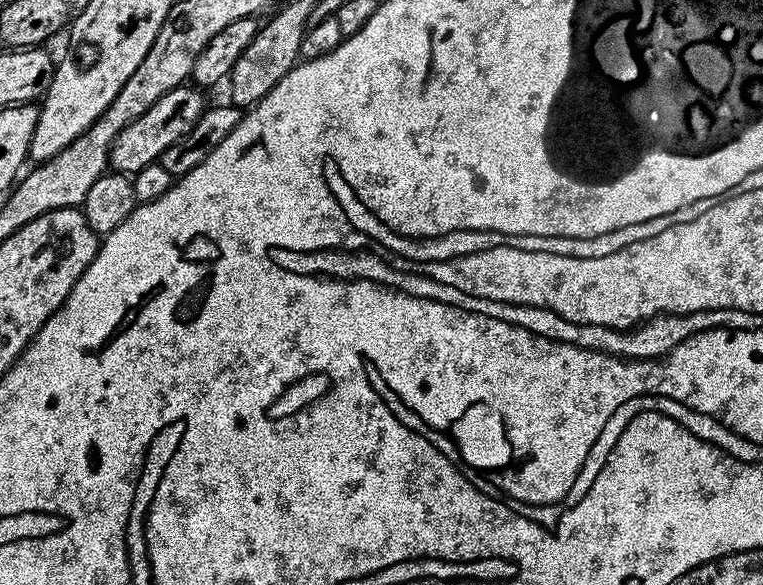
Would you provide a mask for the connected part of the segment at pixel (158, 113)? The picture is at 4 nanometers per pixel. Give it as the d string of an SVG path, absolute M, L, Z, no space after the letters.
M181 86L170 90L170 94L162 94L162 98L158 98L158 102L154 102L154 106L150 106L150 110L142 114L142 118L134 118L134 122L130 122L130 126L126 126L126 130L122 130L118 138L114 138L111 171L134 174L142 170L142 166L157 163L169 146L174 146L178 138L194 130L194 122L202 118L206 107L204 96L205 93L195 86Z

